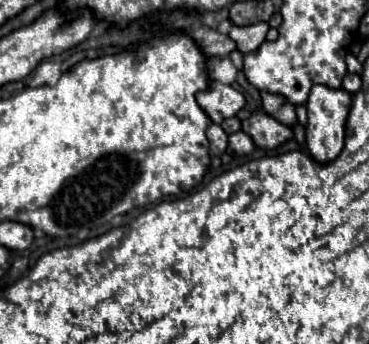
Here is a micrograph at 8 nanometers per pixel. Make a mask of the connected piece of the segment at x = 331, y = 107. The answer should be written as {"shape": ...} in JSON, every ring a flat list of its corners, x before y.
{"shape":[[315,85,311,87,309,99,307,99,307,147,309,153,319,161,327,163,333,161,341,149,343,149,343,137,345,137,345,119,351,107,351,95,343,89,323,87]]}

